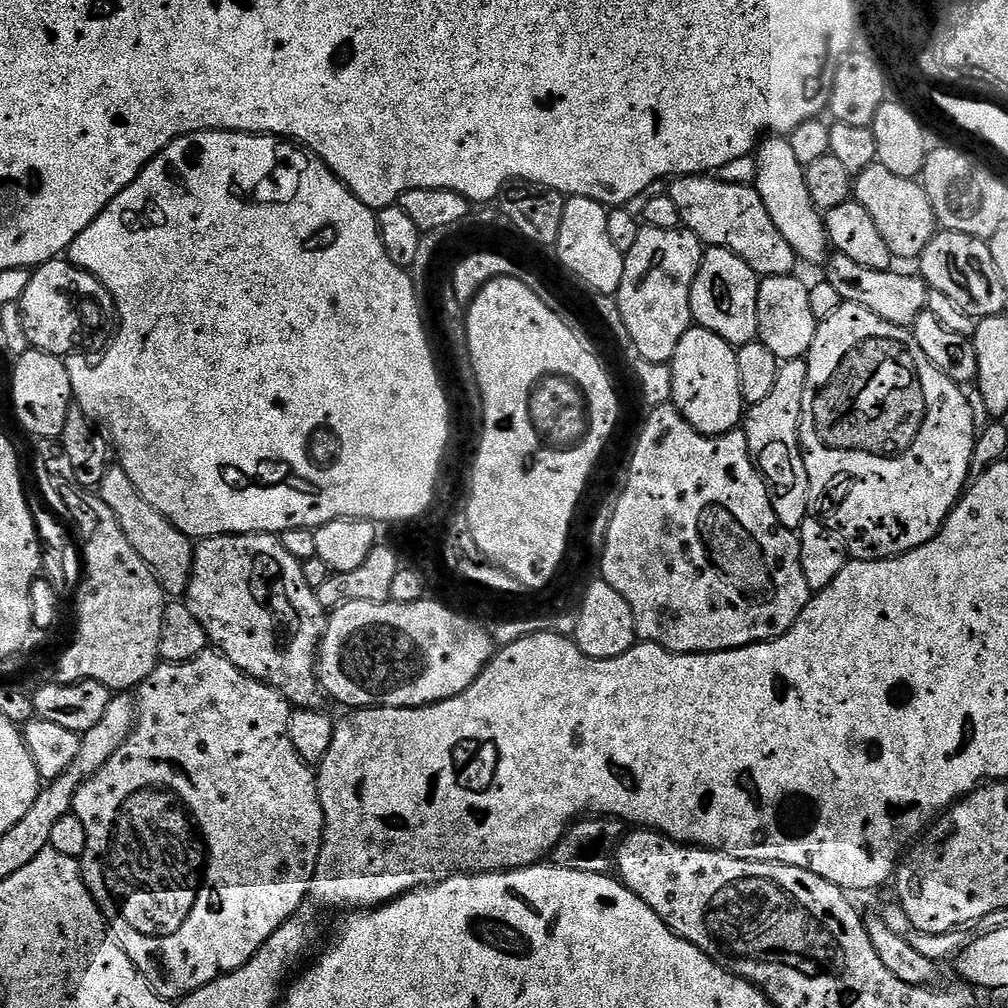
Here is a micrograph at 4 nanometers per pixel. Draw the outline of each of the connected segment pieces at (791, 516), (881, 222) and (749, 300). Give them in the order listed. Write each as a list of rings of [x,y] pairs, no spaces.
[[[785,360],[781,363],[778,382],[774,382],[774,390],[770,390],[770,398],[751,405],[747,409],[742,421],[742,431],[748,439],[748,453],[760,470],[768,484],[768,493],[774,506],[774,514],[778,514],[778,522],[782,526],[793,530],[799,530],[804,520],[810,516],[810,493],[808,490],[808,475],[804,465],[804,453],[802,451],[802,421],[806,416],[806,397],[808,396],[808,361]]]
[[[879,162],[862,170],[860,175],[855,177],[854,200],[855,203],[866,206],[866,211],[870,213],[870,218],[874,218],[882,238],[886,238],[886,244],[890,246],[897,261],[915,261],[926,250],[930,238],[938,231],[936,214],[923,183],[913,178],[902,178],[886,170],[886,166]]]
[[[708,248],[692,287],[692,318],[699,327],[718,334],[728,344],[753,343],[758,336],[758,290],[761,277],[738,254],[725,248]]]

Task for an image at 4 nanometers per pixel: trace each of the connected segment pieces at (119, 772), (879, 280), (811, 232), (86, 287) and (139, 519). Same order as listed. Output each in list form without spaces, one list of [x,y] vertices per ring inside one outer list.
[[[206,650],[198,654],[198,658],[181,664],[157,664],[140,683],[135,697],[136,728],[130,738],[126,738],[122,750],[76,791],[71,815],[86,826],[86,850],[82,857],[84,881],[108,921],[109,932],[118,946],[126,950],[126,958],[134,962],[148,985],[163,1000],[176,1002],[219,976],[243,968],[291,916],[303,909],[324,841],[324,811],[316,789],[317,773],[305,764],[298,750],[294,750],[294,742],[290,742],[293,705],[269,684],[238,670],[221,652]]]
[[[836,254],[827,261],[828,276],[826,282],[838,290],[841,301],[846,304],[857,304],[870,314],[878,314],[886,322],[899,328],[911,329],[916,317],[928,308],[930,289],[919,275],[907,276],[904,272],[893,270],[870,270],[866,266],[858,266],[854,258]]]
[[[772,134],[755,149],[754,155],[758,162],[758,178],[754,187],[762,202],[766,202],[766,210],[770,210],[774,226],[778,226],[782,238],[790,242],[794,254],[803,263],[805,260],[808,264],[823,265],[830,256],[828,231],[821,209],[816,207],[810,194],[806,166],[798,162],[798,157],[794,155],[794,146],[790,146],[783,135]]]
[[[67,258],[51,260],[35,269],[19,306],[29,345],[61,358],[79,353],[79,348],[107,348],[118,320],[116,304],[106,286]]]
[[[108,467],[98,485],[98,495],[103,504],[110,506],[114,518],[118,518],[118,526],[122,526],[122,534],[126,534],[130,546],[138,550],[138,558],[142,558],[148,569],[156,573],[156,580],[165,597],[183,597],[190,586],[194,566],[196,549],[193,537],[175,528],[161,512],[154,510],[154,506],[150,506],[150,502],[146,502],[146,498],[138,494],[134,482],[130,482],[130,474],[126,474],[124,468]]]

